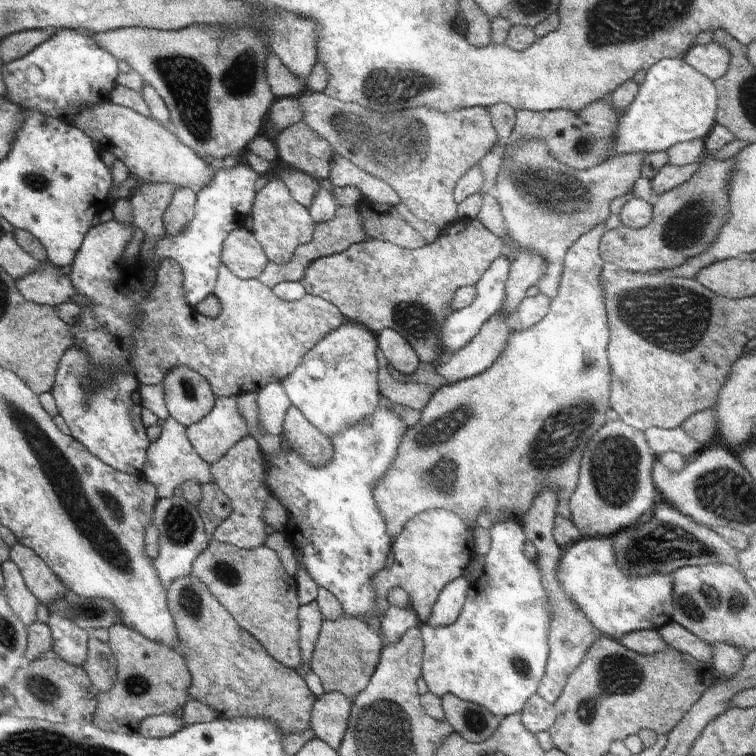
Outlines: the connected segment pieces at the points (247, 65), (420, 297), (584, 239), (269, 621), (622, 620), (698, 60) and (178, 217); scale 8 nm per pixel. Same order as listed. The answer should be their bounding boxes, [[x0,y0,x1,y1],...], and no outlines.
[[84,24,275,161],[299,218,506,367],[372,225,611,539],[191,540,303,671],[558,537,672,640],[682,42,730,82],[163,187,197,235]]

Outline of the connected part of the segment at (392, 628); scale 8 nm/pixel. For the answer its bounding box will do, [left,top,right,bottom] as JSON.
[379,607,421,645]

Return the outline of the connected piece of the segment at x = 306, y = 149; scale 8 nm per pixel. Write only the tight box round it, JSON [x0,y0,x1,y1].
[274,121,334,180]

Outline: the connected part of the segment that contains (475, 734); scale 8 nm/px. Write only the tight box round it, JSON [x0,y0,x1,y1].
[442,694,499,743]

